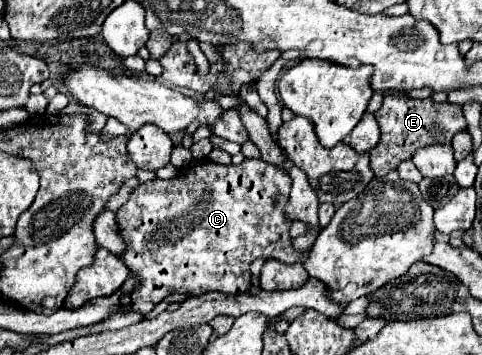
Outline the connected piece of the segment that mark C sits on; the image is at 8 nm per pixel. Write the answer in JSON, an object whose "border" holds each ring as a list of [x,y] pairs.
{"border":[[[205,159],[195,169],[185,169],[169,181],[155,179],[133,189],[129,201],[117,211],[119,229],[127,241],[125,265],[141,279],[131,293],[133,309],[141,315],[147,315],[157,303],[173,293],[187,297],[199,297],[211,291],[233,297],[247,293],[251,287],[249,265],[259,257],[273,257],[281,263],[303,263],[305,257],[309,257],[309,249],[305,253],[293,253],[293,239],[289,235],[293,221],[285,217],[289,191],[291,181],[285,169],[277,169],[261,159],[245,159],[241,165],[229,167]]]}

